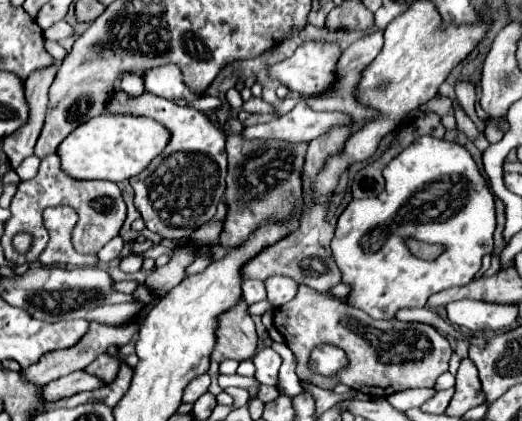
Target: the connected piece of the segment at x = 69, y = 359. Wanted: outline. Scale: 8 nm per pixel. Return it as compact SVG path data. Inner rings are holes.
M89 323L89 331L87 335L83 335L83 341L79 341L75 347L67 347L67 349L59 349L59 351L51 351L47 355L43 355L37 363L33 363L31 367L23 369L23 375L39 385L47 385L53 379L59 379L63 375L69 375L77 369L85 369L87 365L91 365L101 353L105 353L109 347L123 347L131 341L131 337L139 331L139 323L135 323L137 327L103 327L101 323Z

